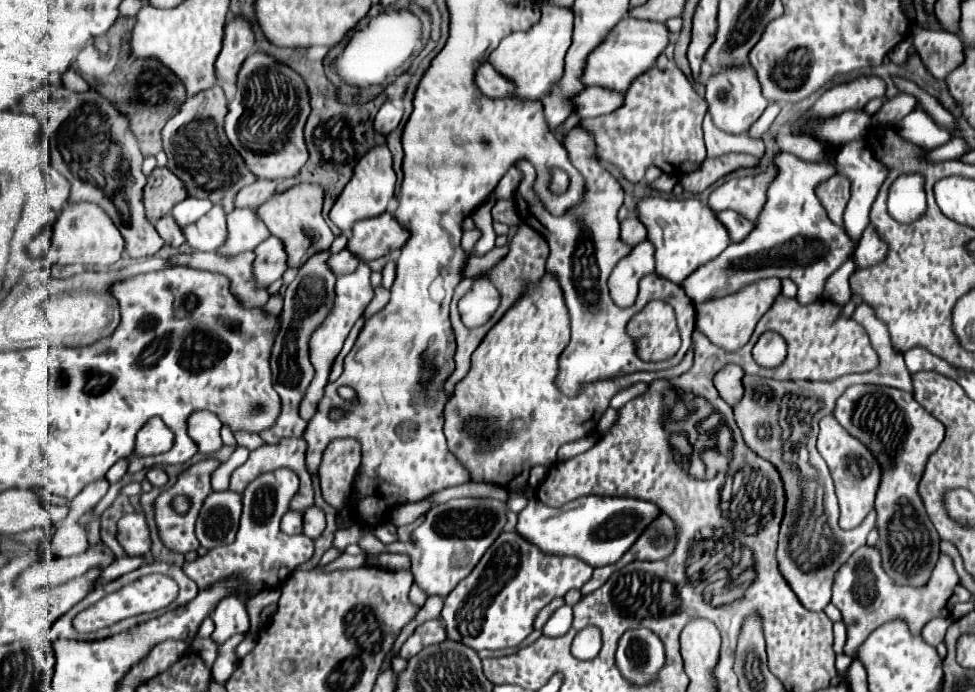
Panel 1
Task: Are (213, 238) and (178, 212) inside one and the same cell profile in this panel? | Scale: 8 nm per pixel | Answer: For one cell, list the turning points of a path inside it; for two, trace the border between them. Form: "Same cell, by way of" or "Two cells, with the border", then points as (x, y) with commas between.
Two cells, with the border (182, 227), (187, 227), (189, 224), (194, 224), (197, 220), (200, 220), (211, 211), (214, 205)

